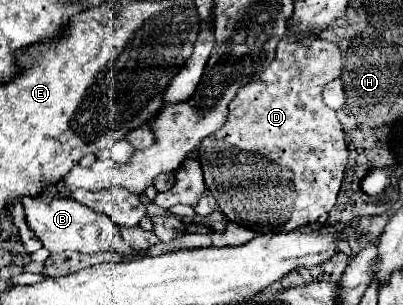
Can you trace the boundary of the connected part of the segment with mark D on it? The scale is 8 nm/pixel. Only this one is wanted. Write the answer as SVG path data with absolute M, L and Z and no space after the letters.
M286 37L278 43L278 49L276 49L276 57L274 61L266 67L266 71L262 71L259 75L255 75L254 79L250 83L242 86L240 91L236 93L236 97L232 99L230 103L230 115L226 119L226 125L222 129L218 129L218 133L206 137L202 143L200 143L200 165L202 165L202 171L204 171L204 181L206 181L206 187L210 191L210 195L218 201L218 207L220 211L224 213L224 217L232 223L238 223L246 229L252 229L256 233L290 233L290 231L296 231L304 225L310 225L310 223L316 223L320 215L328 213L334 203L336 203L336 197L338 197L338 191L340 191L340 183L342 183L342 177L344 177L344 167L346 167L346 161L348 161L348 149L346 149L346 143L344 143L344 131L342 131L342 125L336 117L336 111L326 107L326 103L322 101L322 91L324 91L324 85L332 79L336 79L342 71L342 53L338 51L338 47L322 37L314 39L310 47L300 47L296 43L290 43Z

